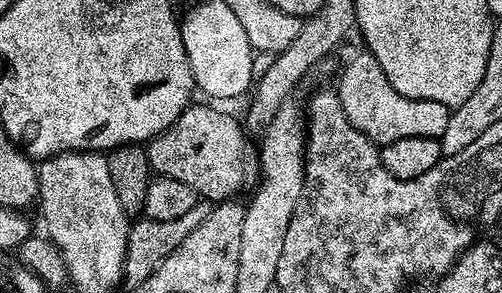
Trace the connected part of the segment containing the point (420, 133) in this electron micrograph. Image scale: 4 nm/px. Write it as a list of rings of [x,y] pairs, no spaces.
[[[360,49],[360,52],[345,65],[344,72],[340,75],[340,84],[335,84],[334,90],[336,96],[342,101],[342,109],[350,121],[350,125],[377,145],[390,141],[402,141],[402,137],[430,137],[439,140],[442,133],[446,133],[446,125],[452,116],[452,111],[438,101],[411,99],[398,93],[398,89],[394,89],[394,85],[390,85],[386,73],[382,73],[382,65],[378,65],[376,58],[367,49]]]

